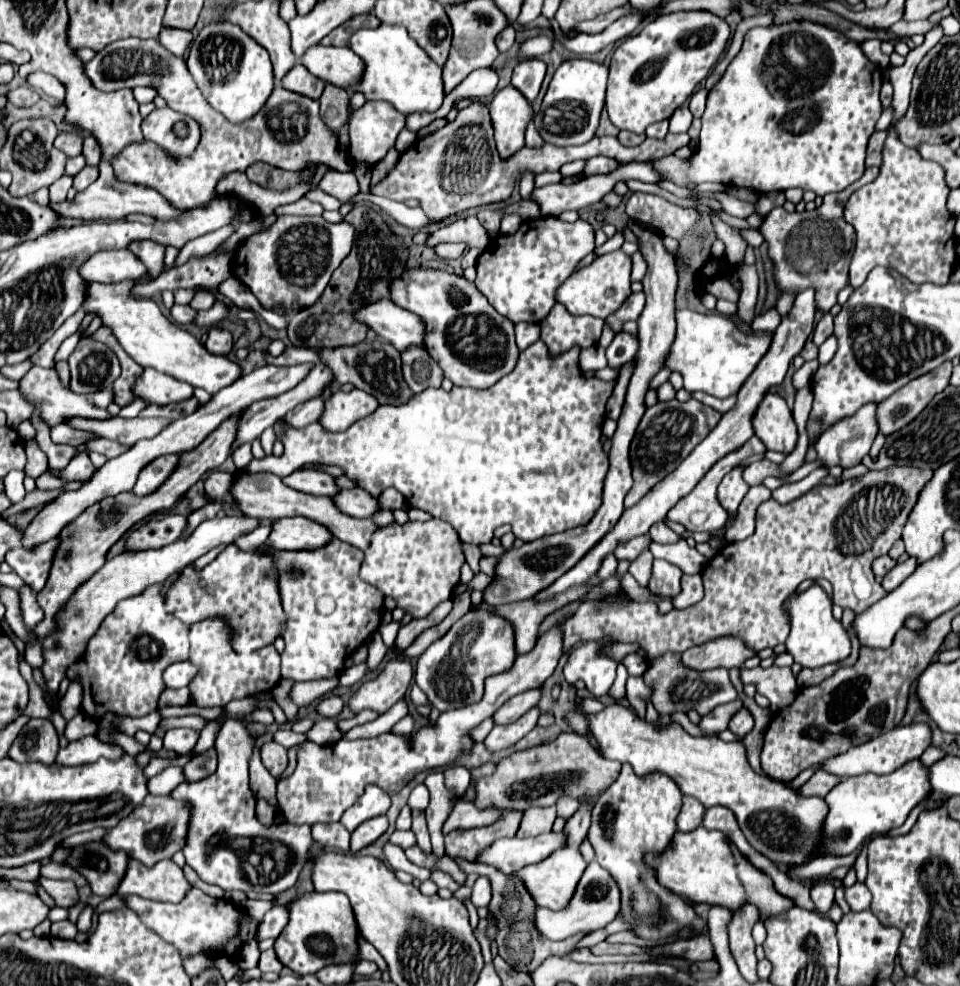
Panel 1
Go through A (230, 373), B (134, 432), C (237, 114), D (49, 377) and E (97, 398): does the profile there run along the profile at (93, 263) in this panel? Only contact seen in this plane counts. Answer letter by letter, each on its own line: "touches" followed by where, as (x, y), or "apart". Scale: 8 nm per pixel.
A: touches (111, 282)
B: apart
C: apart
D: apart
E: apart

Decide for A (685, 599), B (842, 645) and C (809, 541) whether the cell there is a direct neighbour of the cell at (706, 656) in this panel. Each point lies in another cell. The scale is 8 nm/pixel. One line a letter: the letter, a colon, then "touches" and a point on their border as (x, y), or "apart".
A: apart
B: apart
C: touches (722, 637)

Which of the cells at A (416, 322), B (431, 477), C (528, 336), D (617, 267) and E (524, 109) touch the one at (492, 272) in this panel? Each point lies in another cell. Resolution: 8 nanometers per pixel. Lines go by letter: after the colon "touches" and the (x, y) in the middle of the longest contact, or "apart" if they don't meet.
A: apart
B: touches (549, 312)
C: touches (527, 321)
D: touches (559, 286)
E: apart

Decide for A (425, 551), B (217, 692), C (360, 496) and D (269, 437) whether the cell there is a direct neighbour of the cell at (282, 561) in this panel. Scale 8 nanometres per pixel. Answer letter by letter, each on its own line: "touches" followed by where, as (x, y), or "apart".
A: touches (364, 581)
B: touches (280, 666)
C: apart
D: apart

